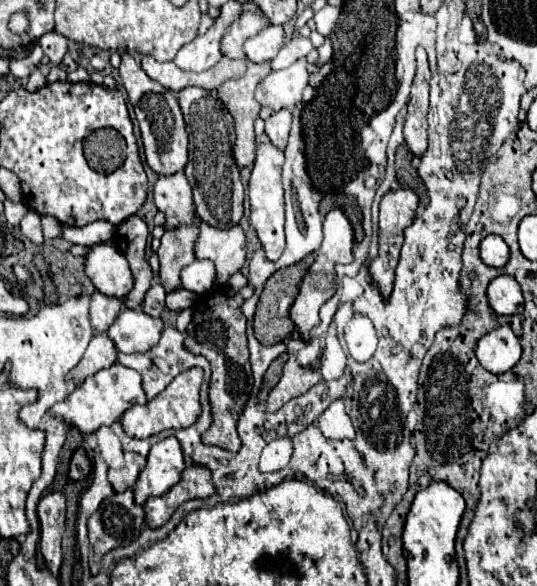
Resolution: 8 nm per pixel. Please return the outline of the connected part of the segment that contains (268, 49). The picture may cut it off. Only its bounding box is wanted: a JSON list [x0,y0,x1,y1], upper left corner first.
[243,25,285,63]

